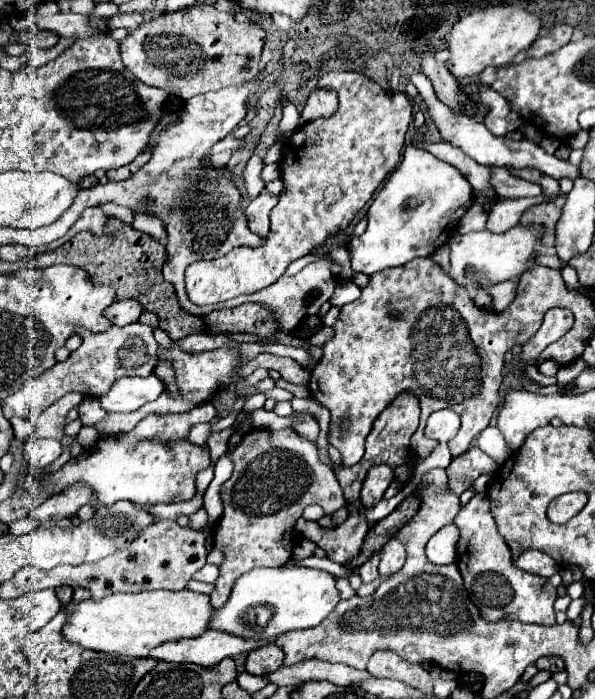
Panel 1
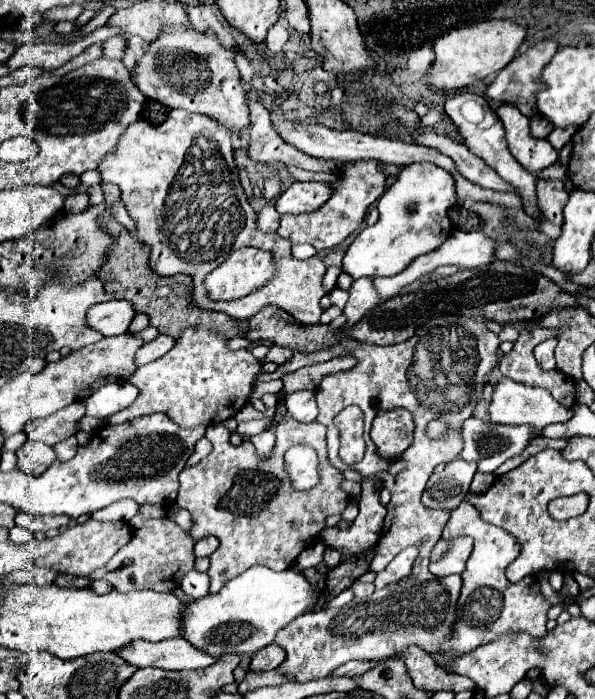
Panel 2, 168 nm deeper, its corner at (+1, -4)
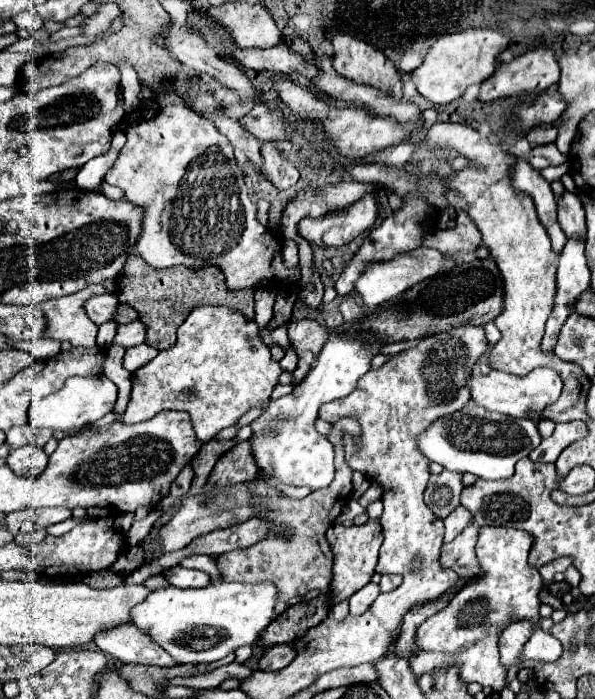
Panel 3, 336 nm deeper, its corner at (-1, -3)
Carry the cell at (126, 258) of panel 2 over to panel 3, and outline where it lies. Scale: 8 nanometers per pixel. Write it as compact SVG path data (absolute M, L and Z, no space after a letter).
M128 255L122 275L118 275L118 287L114 295L120 303L136 309L140 313L140 321L146 325L146 343L156 349L168 349L176 341L176 329L190 315L194 307L200 305L222 305L234 311L240 311L246 319L254 319L254 295L250 293L230 293L222 283L222 273L218 267L170 267L166 271L158 271L144 263L140 255Z

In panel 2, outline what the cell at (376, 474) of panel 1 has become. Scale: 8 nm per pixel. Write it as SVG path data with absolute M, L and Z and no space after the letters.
M366 478L366 482L362 484L360 514L356 516L356 520L346 530L324 528L320 532L322 542L330 548L336 548L346 558L360 556L368 552L368 548L374 548L380 538L384 516L386 516L386 508L380 504L378 498L380 490L382 490L380 480Z

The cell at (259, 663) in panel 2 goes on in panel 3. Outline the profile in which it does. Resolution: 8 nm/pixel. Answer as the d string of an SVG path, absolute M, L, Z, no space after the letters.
M272 645L270 649L266 649L266 653L260 659L260 669L262 671L278 671L282 667L286 667L288 663L292 663L292 659L296 657L294 647L290 645Z

